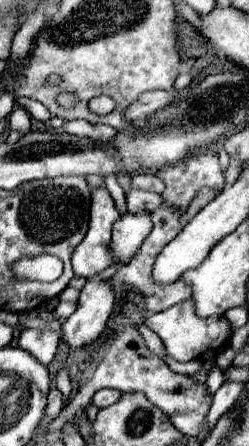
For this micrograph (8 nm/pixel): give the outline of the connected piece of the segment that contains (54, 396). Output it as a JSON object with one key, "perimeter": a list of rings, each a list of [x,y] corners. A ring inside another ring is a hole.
{"perimeter":[[[51,388],[51,392],[49,392],[49,402],[47,402],[47,408],[45,408],[45,414],[47,414],[49,418],[53,418],[53,420],[55,420],[55,418],[59,416],[61,408],[63,408],[61,392],[59,392],[57,388]]]}

